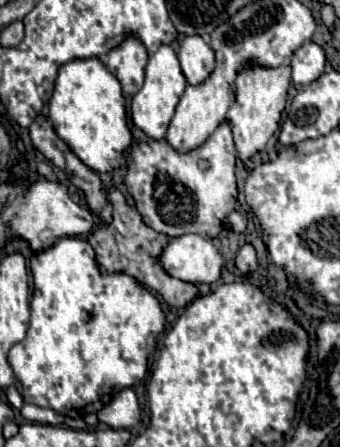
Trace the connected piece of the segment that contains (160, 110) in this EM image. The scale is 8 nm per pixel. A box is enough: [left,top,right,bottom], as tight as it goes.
[131,45,187,139]

